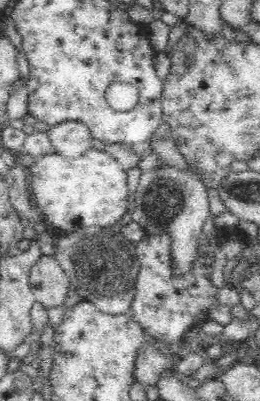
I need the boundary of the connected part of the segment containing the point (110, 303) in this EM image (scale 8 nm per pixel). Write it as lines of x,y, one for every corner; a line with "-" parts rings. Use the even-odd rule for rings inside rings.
88,226
80,230
69,231
67,235
60,234
58,243
55,243
56,259
60,267
67,273
69,285
80,296
95,303
100,311
107,314
127,314
135,296
135,277
139,272
136,244
128,241
116,226

